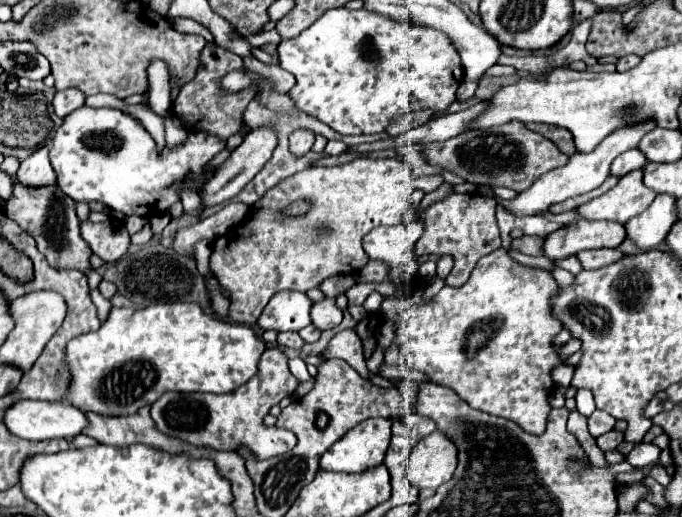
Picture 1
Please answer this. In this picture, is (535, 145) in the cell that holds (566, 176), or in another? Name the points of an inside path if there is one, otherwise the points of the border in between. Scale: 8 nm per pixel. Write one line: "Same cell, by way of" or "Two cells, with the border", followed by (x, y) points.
Two cells, with the border (519, 193), (530, 188), (542, 174), (565, 166), (569, 162), (569, 157)

